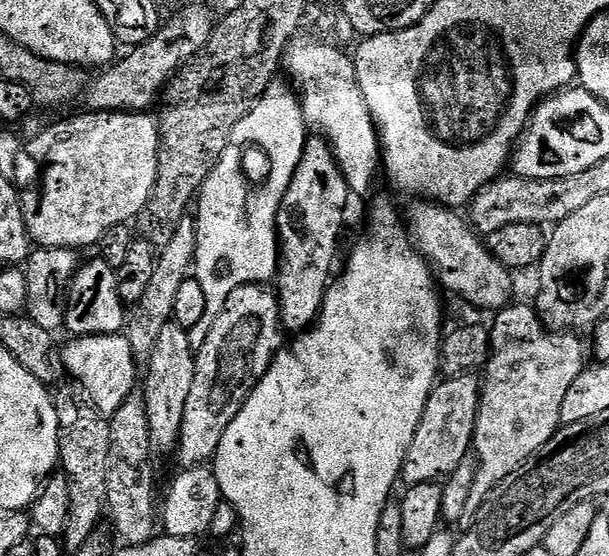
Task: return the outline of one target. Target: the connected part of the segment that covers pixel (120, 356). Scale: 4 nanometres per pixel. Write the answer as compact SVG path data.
M126 335L76 336L68 341L68 344L61 348L66 375L71 376L72 381L83 385L83 389L89 394L90 403L99 409L102 416L114 416L136 391L137 361Z

